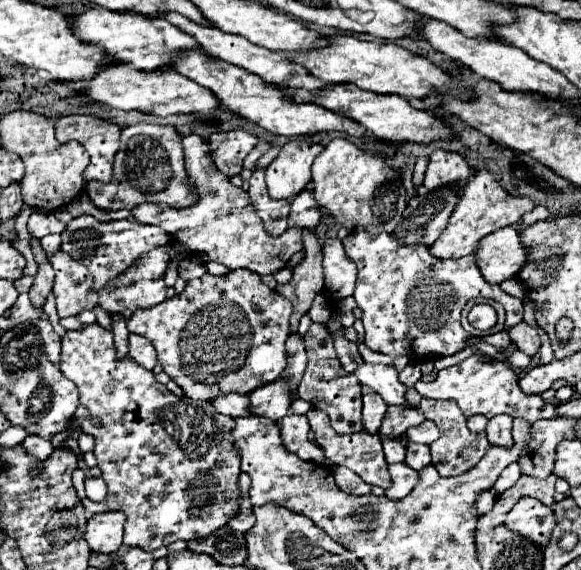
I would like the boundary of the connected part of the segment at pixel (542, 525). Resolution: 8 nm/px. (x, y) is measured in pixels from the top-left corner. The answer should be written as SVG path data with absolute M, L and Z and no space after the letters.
M522 498L512 514L506 516L506 526L530 538L540 548L546 548L554 528L554 512L534 498Z

